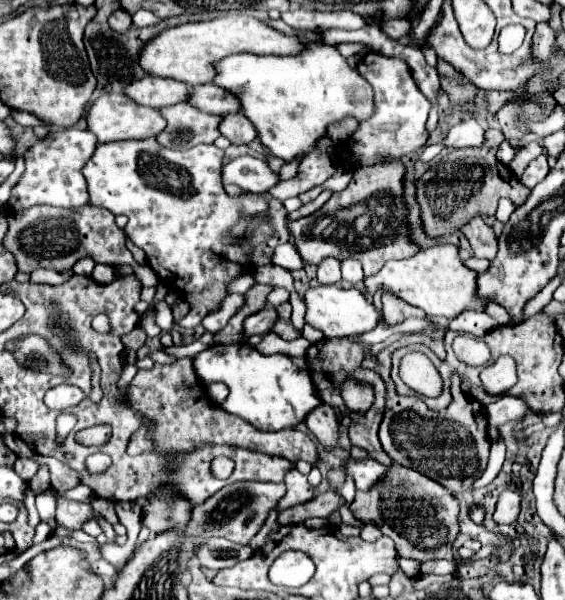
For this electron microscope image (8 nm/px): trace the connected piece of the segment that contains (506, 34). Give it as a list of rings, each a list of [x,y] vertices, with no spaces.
[[[507,26],[503,28],[498,37],[498,49],[501,53],[511,53],[521,46],[525,37],[522,26]]]

